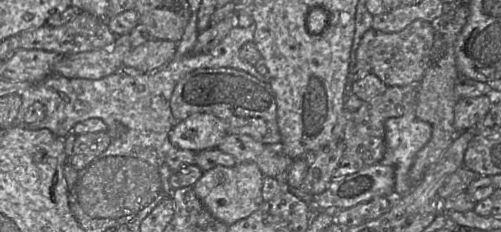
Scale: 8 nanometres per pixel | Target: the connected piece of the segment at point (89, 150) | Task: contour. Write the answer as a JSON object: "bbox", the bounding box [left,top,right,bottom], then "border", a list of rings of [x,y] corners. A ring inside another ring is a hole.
{"bbox":[72,132,111,171],"border":[[[89,132],[76,135],[72,165],[80,171],[103,153],[110,145],[111,138],[107,132]]]}

